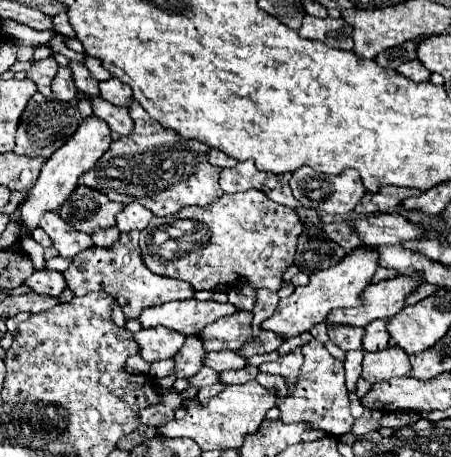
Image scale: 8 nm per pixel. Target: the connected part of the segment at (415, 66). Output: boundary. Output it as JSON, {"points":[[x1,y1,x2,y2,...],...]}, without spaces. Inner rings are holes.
{"points":[[414,59,414,61,406,63,406,65,400,65,400,67,398,67,398,73,402,73,404,77,408,77,408,79,412,79,412,81,416,81,416,83,430,81,430,71,428,71,418,59]]}

